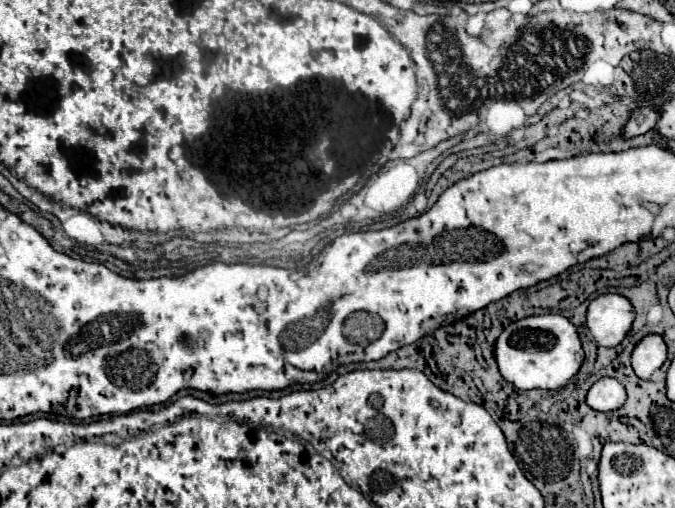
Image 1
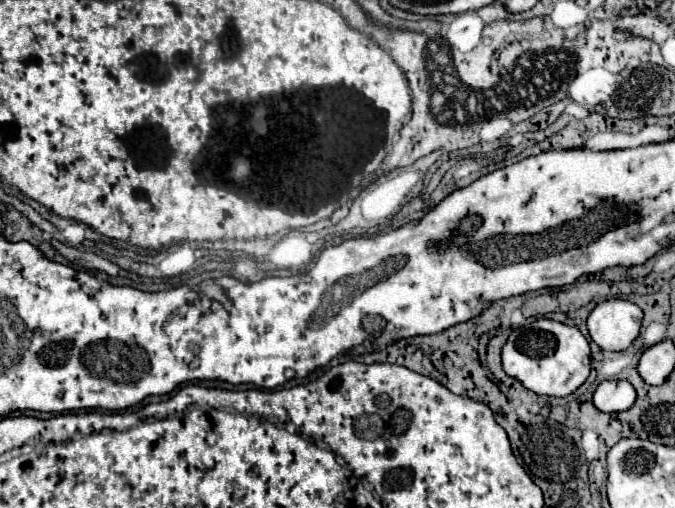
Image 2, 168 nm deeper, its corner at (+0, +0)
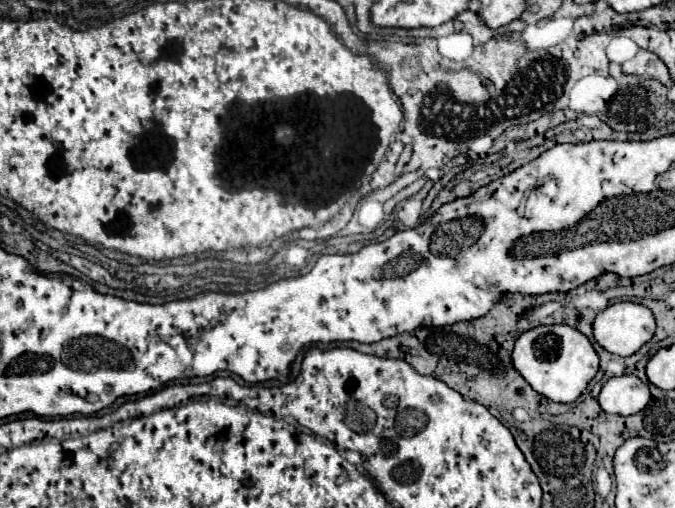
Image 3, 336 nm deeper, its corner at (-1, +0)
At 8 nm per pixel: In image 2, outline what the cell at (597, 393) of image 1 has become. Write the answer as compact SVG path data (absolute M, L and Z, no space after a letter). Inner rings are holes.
M606 380L600 382L594 392L594 406L600 412L624 412L636 400L636 390L626 380Z

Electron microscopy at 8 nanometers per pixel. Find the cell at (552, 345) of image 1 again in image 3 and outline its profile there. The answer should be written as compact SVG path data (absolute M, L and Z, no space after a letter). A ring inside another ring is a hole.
M557 324L557 326L537 326L523 332L513 350L513 366L531 384L531 388L553 402L575 402L599 370L599 356L585 334L579 330Z

